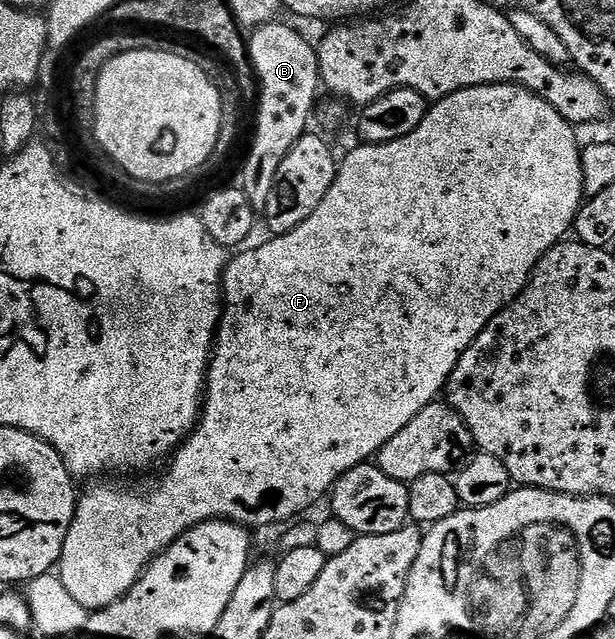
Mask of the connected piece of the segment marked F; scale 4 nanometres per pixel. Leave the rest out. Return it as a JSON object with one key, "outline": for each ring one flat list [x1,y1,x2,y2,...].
{"outline":[[487,84,486,86,470,86,466,90,458,90,446,98,435,101,429,107,426,118,422,118,422,122,418,122,418,127,410,130,410,134,406,134,406,138,394,138,394,142,382,142,381,144,361,143,360,148,356,148,353,152,348,152,345,156,342,156,336,169,334,186,330,186,330,190,326,190,326,198,322,198,321,204,318,205,318,210,314,210,314,214,310,214,310,218,306,218,306,222,294,226,294,230,290,230,286,234,268,238,265,244,260,244,257,248,252,248,253,246,245,247,233,255,237,255,233,260,231,257,227,261,222,281,223,308,220,314,220,323,216,326,212,359,208,361,208,379,204,385,204,402,200,418,196,421,196,429,172,453,166,464,168,469,153,484,140,484,137,488,127,488,124,484,96,484,85,496,83,493,77,499,76,513,72,519,70,530,66,534,66,542,62,546,62,554,58,565,58,575,62,586,66,586,67,592,80,605,87,608,89,613,97,612,99,608,110,606,110,602,116,602,118,598,122,598,134,586,134,582,138,582,138,578,148,567,149,562,162,550,169,548,182,533,193,528,196,524,201,524,207,520,233,520,236,524,243,524,249,530,257,530,256,528,264,528,267,524,280,524,283,520,286,520,285,522,291,521,293,518,307,513,304,511,307,508,314,507,323,496,325,499,331,493,332,485,336,483,339,476,346,474,354,466,371,461,373,457,380,453,382,446,386,446,386,442,390,442,390,438,394,438,394,434,398,434,398,430,402,430,402,426,406,426,406,422,410,422,410,418,414,418,414,414,418,414,428,404,433,403,439,397,436,396,439,392,441,395,445,391,454,366,458,366,458,358,462,358,462,354,474,342,474,338,478,338,478,334,482,329,506,305,516,299,517,294,528,284,528,280,536,268,536,263,555,244,561,243,567,237,564,236,567,232,569,235,570,229,576,223,576,215,581,203,585,199,584,183,582,182,582,162,580,161,582,144,581,141,576,141,576,132,577,129,569,124,566,118,562,118,562,114,558,114,558,110,554,110,554,106,550,106,550,102,538,98,538,94,534,94,517,84]]}

